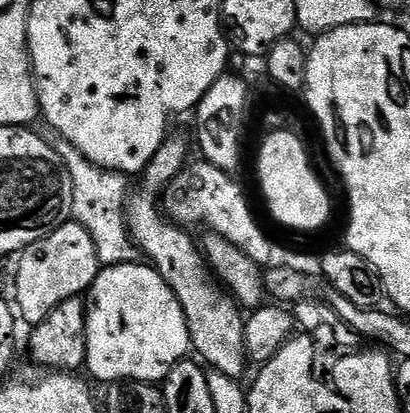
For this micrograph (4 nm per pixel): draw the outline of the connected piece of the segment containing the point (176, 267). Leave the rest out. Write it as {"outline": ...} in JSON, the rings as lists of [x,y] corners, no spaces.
{"outline":[[[169,139],[158,149],[156,157],[143,170],[142,179],[144,181],[141,182],[140,189],[136,193],[133,191],[127,197],[128,235],[131,236],[131,241],[136,248],[143,255],[145,252],[149,256],[145,257],[178,298],[178,302],[186,314],[186,322],[190,330],[191,351],[193,353],[197,352],[195,355],[211,371],[221,372],[233,378],[240,378],[243,377],[244,362],[246,363],[244,348],[245,317],[231,295],[219,283],[210,279],[210,269],[197,241],[195,244],[188,237],[191,235],[183,227],[173,224],[164,215],[160,205],[164,188],[185,166],[186,159],[184,160],[184,144],[182,141]]]}

